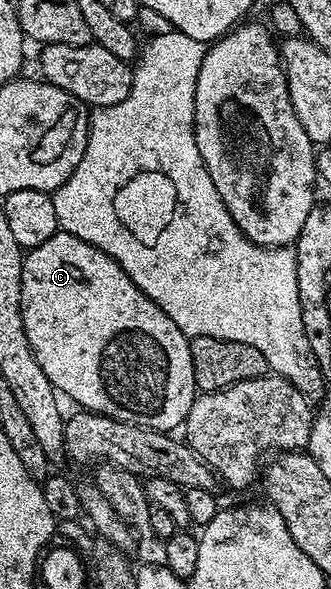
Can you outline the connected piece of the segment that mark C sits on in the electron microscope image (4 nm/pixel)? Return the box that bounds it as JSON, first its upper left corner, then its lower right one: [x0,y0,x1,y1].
[22,232,196,432]

